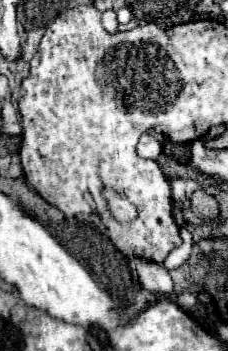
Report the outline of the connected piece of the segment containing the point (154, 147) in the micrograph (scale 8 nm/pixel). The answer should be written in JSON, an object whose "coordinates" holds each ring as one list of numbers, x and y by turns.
{"coordinates":[[141,135,137,145,137,155,143,159,157,159,161,153,161,143,153,135]]}

